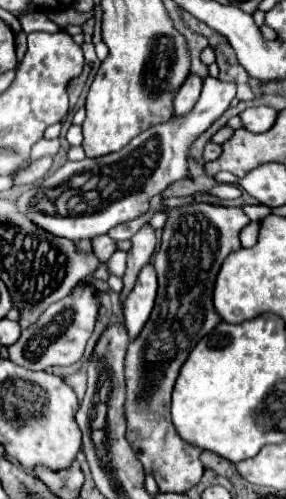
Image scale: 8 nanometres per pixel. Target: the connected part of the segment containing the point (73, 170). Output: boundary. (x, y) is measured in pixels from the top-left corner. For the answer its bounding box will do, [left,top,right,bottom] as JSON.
[16,76,234,242]

